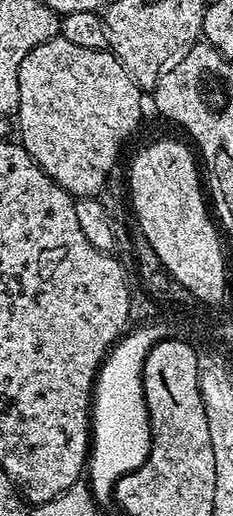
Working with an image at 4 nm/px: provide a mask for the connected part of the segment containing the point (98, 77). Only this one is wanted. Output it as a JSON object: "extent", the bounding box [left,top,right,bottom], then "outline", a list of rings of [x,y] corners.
{"extent":[18,37,142,198],"outline":[[[65,37],[34,47],[18,71],[18,95],[20,96],[19,144],[31,155],[34,163],[50,175],[73,198],[94,197],[99,194],[107,179],[117,168],[120,148],[124,140],[140,125],[140,96],[142,90],[136,80],[122,67],[122,63],[110,51],[90,51],[77,47]]]}

